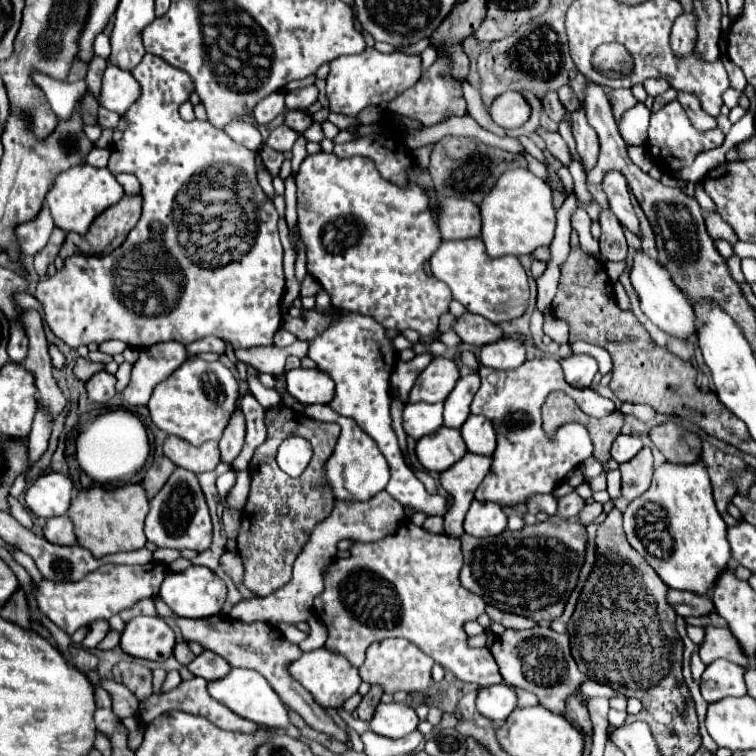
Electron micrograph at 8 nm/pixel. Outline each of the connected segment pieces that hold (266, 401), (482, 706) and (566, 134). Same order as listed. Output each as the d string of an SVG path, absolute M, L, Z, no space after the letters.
M249 367L249 371L247 371L247 383L249 383L251 393L261 401L261 405L263 405L265 409L271 409L271 407L279 405L279 395L277 395L273 389L263 387L263 385L257 381L255 375L257 375L257 371L255 371L253 367Z
M499 683L481 687L477 693L477 711L493 723L503 723L515 709L515 689Z
M564 120L563 122L561 122L559 124L558 131L560 135L564 138L565 142L567 143L571 155L581 163L582 160L576 150L576 142L575 139L573 139L574 137L570 122L568 120Z

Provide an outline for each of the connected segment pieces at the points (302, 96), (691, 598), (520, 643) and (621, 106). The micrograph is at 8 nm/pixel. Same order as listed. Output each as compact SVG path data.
M309 85L299 91L289 91L285 97L285 103L289 109L307 109L309 105L313 105L317 101L317 95L319 95L317 87Z
M669 589L667 603L681 617L691 617L691 615L699 617L699 615L707 615L713 609L711 599L701 599L701 595L693 595L689 591L677 591L677 589Z
M507 629L501 637L495 639L495 643L491 647L491 655L495 657L505 683L531 691L533 695L537 695L539 705L543 705L551 713L565 715L565 705L571 695L579 695L583 705L587 705L587 697L579 689L589 677L579 671L573 655L571 655L567 635L559 635L555 631Z
M615 89L613 91L611 105L613 105L613 115L615 117L621 117L621 113L625 113L627 109L631 109L635 103L637 103L637 99L633 97L631 89Z

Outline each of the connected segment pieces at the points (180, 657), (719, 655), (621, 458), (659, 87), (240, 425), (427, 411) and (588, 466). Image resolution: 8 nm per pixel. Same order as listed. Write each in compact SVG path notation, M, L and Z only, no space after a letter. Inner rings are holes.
M179 643L179 645L175 645L173 657L175 657L175 659L181 663L181 665L189 665L189 663L195 659L195 655L189 651L189 647L187 647L185 643Z
M705 627L705 639L699 645L699 657L705 665L713 663L715 659L727 659L731 663L747 667L745 655L741 655L739 643L731 637L729 629Z
M619 435L615 441L613 441L613 449L611 449L611 457L617 461L617 463L625 463L629 459L633 459L639 451L641 451L643 443L639 437L635 435Z
M649 78L645 80L645 89L647 89L647 93L649 95L653 95L653 97L657 97L657 95L661 95L661 93L665 93L667 89L671 87L665 79L655 79L655 78Z
M237 403L235 411L233 411L233 417L229 419L229 423L223 431L223 437L219 441L221 461L231 463L239 455L239 451L243 447L243 437L245 437L245 415L241 411L241 405Z
M409 403L403 409L403 429L409 437L421 439L443 425L443 403Z
M589 457L585 463L581 463L581 471L583 471L583 475L585 475L585 479L587 481L591 481L593 477L597 477L597 475L601 475L601 471L603 471L603 467L601 467L601 463L597 463L597 459L593 459L593 457Z

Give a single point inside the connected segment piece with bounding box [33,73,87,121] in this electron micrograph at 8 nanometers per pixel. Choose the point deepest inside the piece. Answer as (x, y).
(62, 96)

